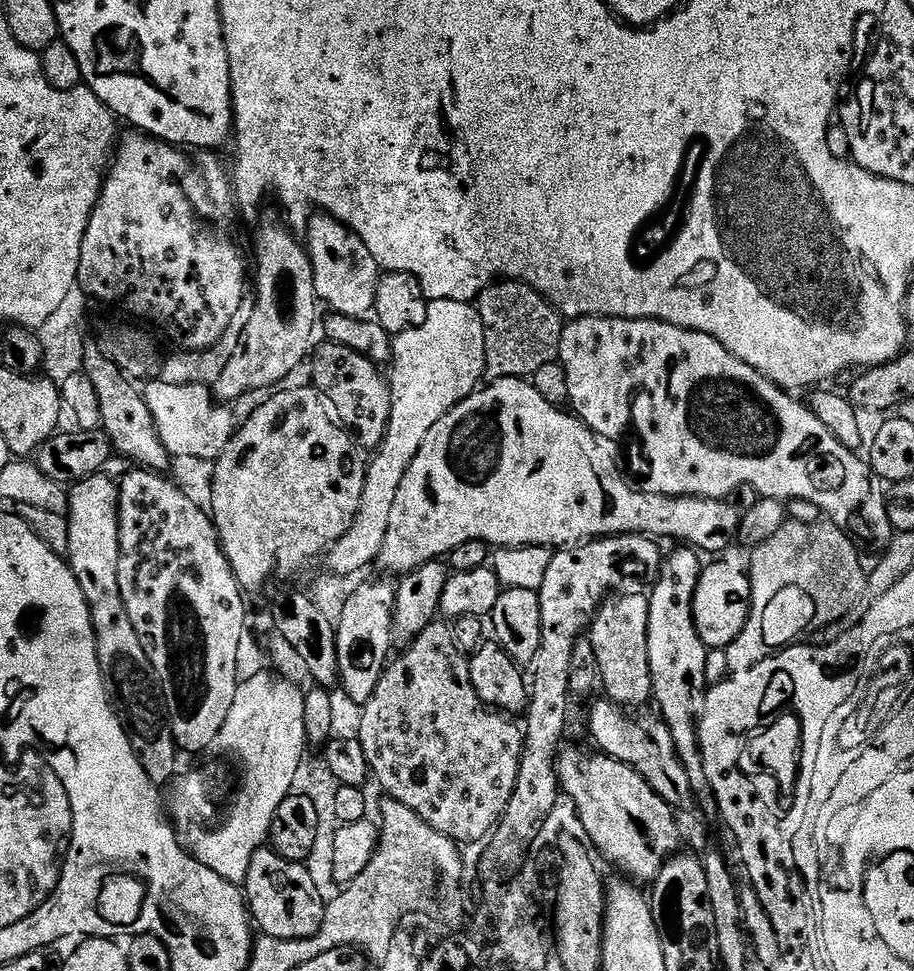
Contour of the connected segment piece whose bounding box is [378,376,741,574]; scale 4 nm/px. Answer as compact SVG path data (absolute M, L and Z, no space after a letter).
M511 376L485 383L477 387L465 400L453 406L445 416L438 418L438 422L434 422L434 427L430 429L430 434L426 434L418 454L414 454L414 462L410 462L410 470L406 470L406 478L402 478L402 486L398 486L398 495L394 498L394 507L390 509L390 522L386 526L386 538L382 542L378 564L388 572L407 574L426 562L447 557L455 548L471 540L480 540L483 544L495 546L497 549L524 547L551 549L553 546L571 546L593 538L643 534L653 538L669 536L672 540L680 540L676 542L683 542L707 554L724 552L731 546L732 539L734 541L737 539L741 513L737 512L734 506L730 506L724 500L707 500L701 496L659 496L647 490L639 492L638 489L631 488L624 481L624 476L616 465L616 447L613 441L587 428L571 411L546 402L546 398L542 398L542 394L538 394L536 387L527 379Z

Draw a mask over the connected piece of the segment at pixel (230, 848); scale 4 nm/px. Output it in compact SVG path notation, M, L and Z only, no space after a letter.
M262 671L236 685L234 706L230 706L230 714L226 714L226 722L222 722L214 748L233 756L244 767L240 772L240 789L232 800L228 817L221 819L213 832L202 833L192 848L190 844L191 855L202 862L202 866L237 886L246 882L254 854L269 843L274 810L282 806L287 796L293 795L295 775L306 760L305 693L286 677L271 676L270 672Z

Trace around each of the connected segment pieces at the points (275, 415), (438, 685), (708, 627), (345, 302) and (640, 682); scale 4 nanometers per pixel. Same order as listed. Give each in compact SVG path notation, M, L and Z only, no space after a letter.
M307 387L273 391L269 395L273 396L233 431L232 441L214 464L210 515L232 573L248 594L259 593L273 578L302 571L315 556L323 557L350 530L362 502L365 457L360 457L355 439L330 415L320 393L315 387Z
M440 623L428 624L426 630L422 630L422 634L418 634L418 638L414 638L411 644L401 651L404 653L385 667L371 698L362 705L364 713L360 716L358 739L368 759L371 775L373 777L376 775L377 782L386 790L384 792L398 802L404 803L410 810L414 810L415 814L420 815L434 830L455 840L458 845L465 846L465 844L472 844L475 840L482 839L484 835L485 839L500 823L500 818L504 815L506 806L514 794L514 786L520 769L520 756L524 753L524 737L519 723L511 724L508 721L511 719L505 713L493 710L480 701L470 682L469 657L456 645L451 627L447 623L445 625Z
M712 564L700 573L698 590L692 603L692 617L698 634L708 649L726 649L742 634L752 602L752 581L749 573L736 564Z
M316 214L308 221L306 229L308 257L312 259L314 286L317 297L329 304L338 316L364 318L375 306L376 286L380 282L382 269L374 254L362 242L357 232L351 232L341 220L327 214Z
M642 591L625 596L612 594L601 604L590 625L590 639L596 655L598 680L604 684L603 695L621 706L644 706L653 699L652 675L648 661L648 615L650 606Z

